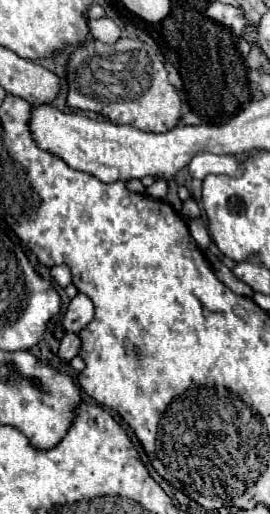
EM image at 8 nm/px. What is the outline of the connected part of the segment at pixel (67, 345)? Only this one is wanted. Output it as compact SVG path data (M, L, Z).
M67 333L61 339L61 347L59 347L59 357L65 361L71 361L81 349L81 337L77 333Z

